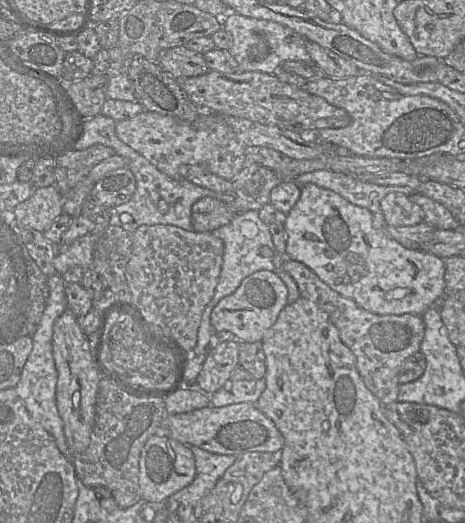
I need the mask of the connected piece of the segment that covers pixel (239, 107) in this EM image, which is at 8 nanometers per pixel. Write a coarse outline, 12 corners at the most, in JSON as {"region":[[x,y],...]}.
{"region":[[258,71],[178,81],[202,112],[298,134],[351,117]]}

